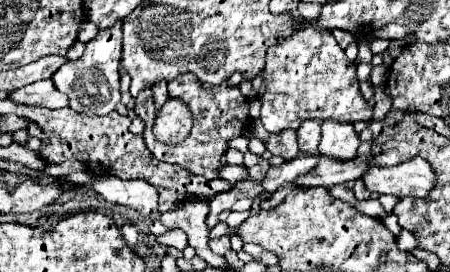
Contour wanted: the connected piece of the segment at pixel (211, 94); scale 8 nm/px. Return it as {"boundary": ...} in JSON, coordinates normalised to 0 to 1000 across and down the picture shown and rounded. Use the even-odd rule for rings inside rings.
{"boundary":[[[413,268],[413,276],[400,276],[391,283],[387,298],[373,305],[373,349],[382,357],[400,357],[404,371],[418,379],[422,408],[427,408],[427,430],[431,430],[431,467],[418,496],[418,511],[391,540],[369,540],[360,526],[351,526],[333,482],[338,467],[338,445],[342,445],[342,408],[347,408],[344,379],[338,371],[338,349],[333,349],[333,327],[320,327],[307,342],[302,357],[302,386],[298,386],[298,408],[302,423],[320,445],[320,518],[324,518],[324,540],[329,555],[356,585],[356,592],[373,592],[373,599],[400,599],[404,614],[422,621],[427,636],[444,636],[449,651],[462,651],[462,658],[480,658],[484,651],[484,629],[493,614],[493,577],[507,548],[507,518],[516,518],[520,504],[533,504],[542,496],[542,482],[551,474],[556,460],[556,423],[551,423],[551,357],[538,349],[533,320],[529,313],[507,313],[507,290],[476,313],[476,320],[449,320],[444,290],[431,276],[431,268]]]}

